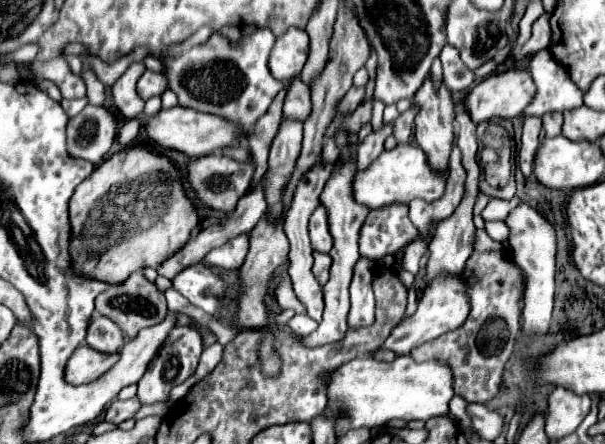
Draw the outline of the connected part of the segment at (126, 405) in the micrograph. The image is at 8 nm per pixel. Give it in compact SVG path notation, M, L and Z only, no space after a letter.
M132 397L132 399L128 399L128 401L118 401L118 399L116 399L116 401L114 401L112 405L108 405L108 409L106 409L106 421L120 425L122 421L132 419L138 409L140 409L140 401L138 401L136 397Z

